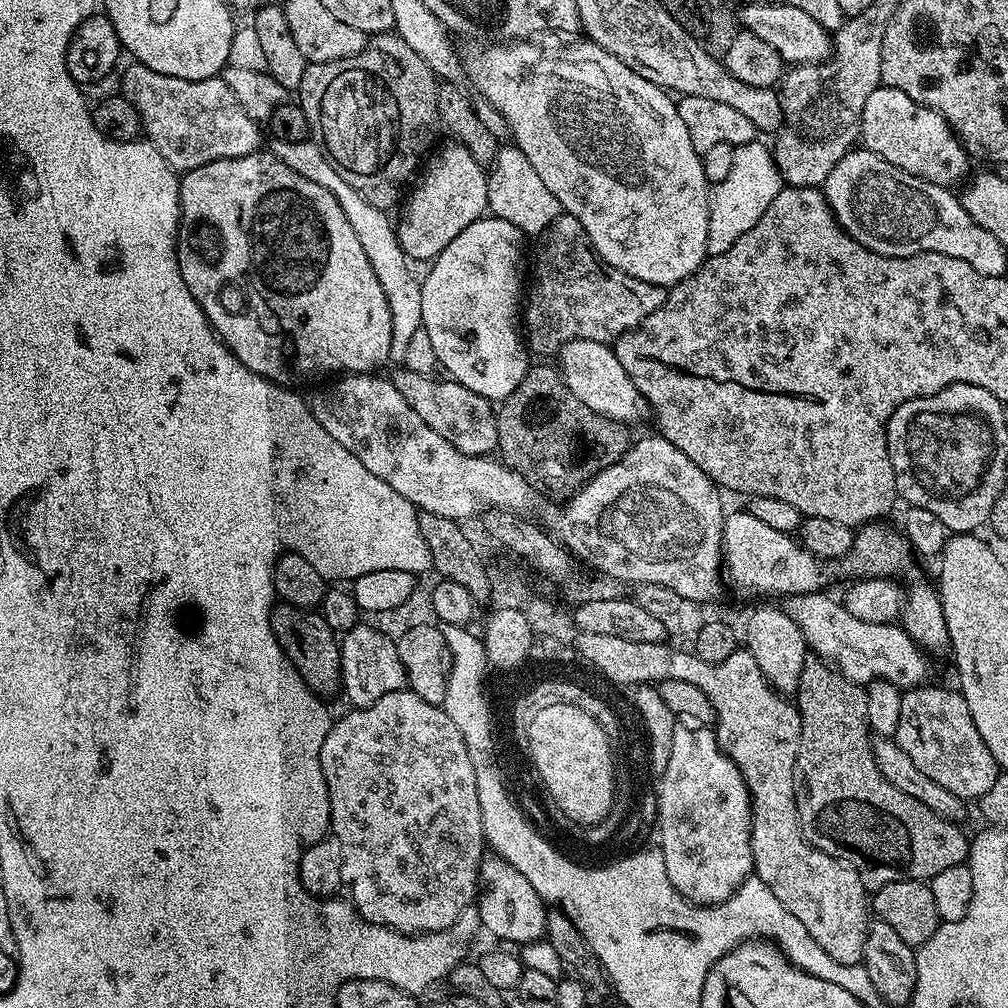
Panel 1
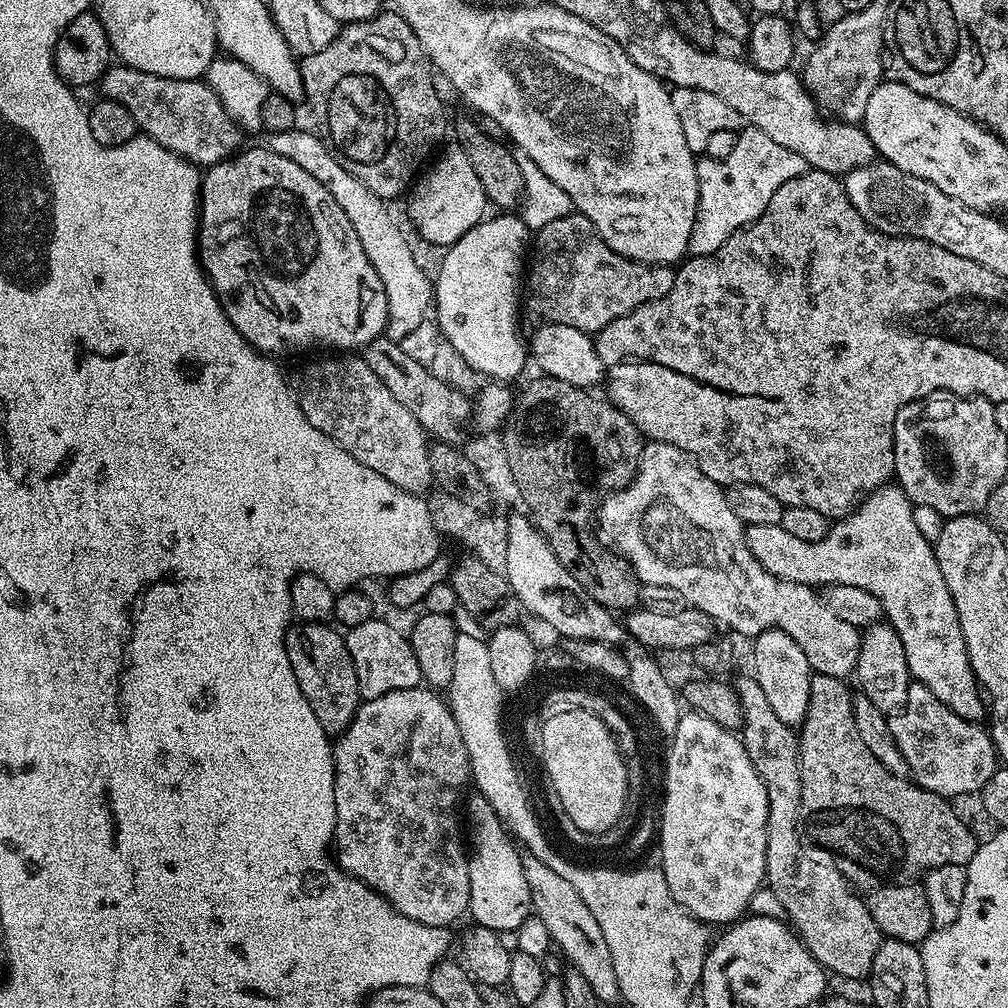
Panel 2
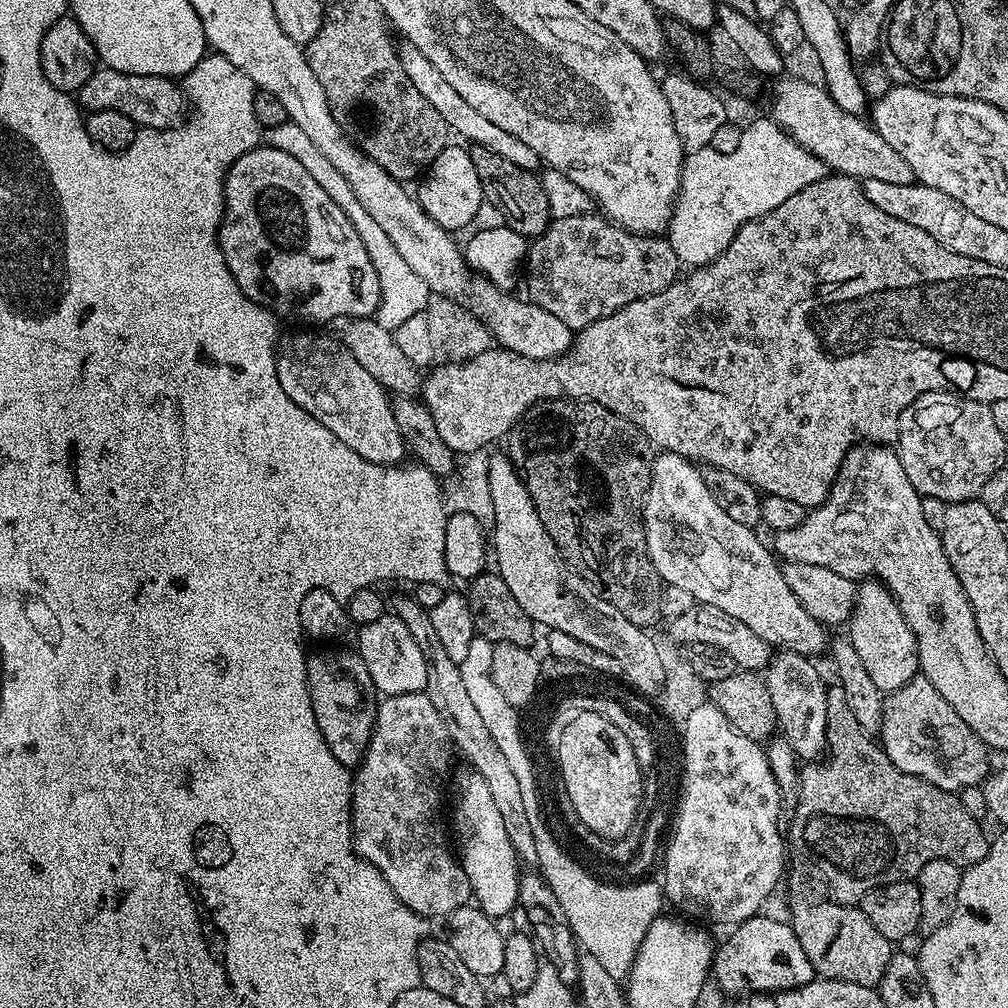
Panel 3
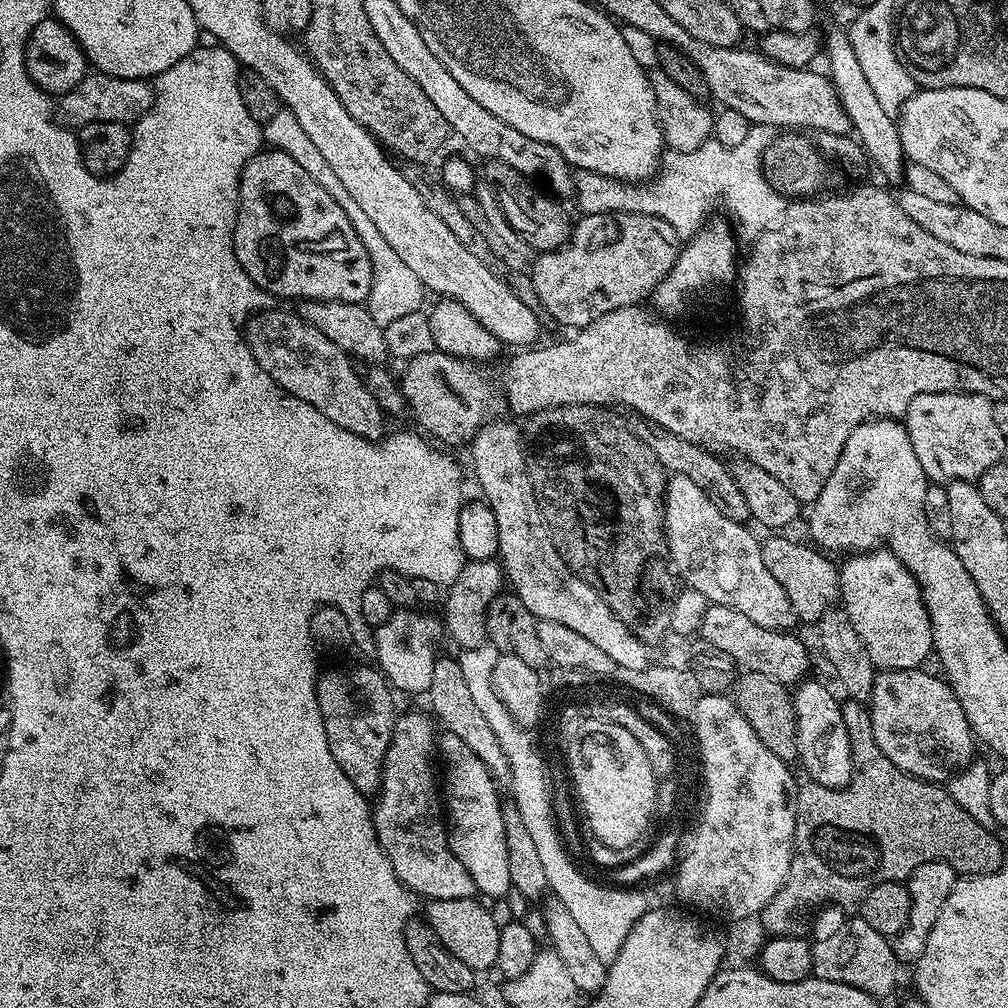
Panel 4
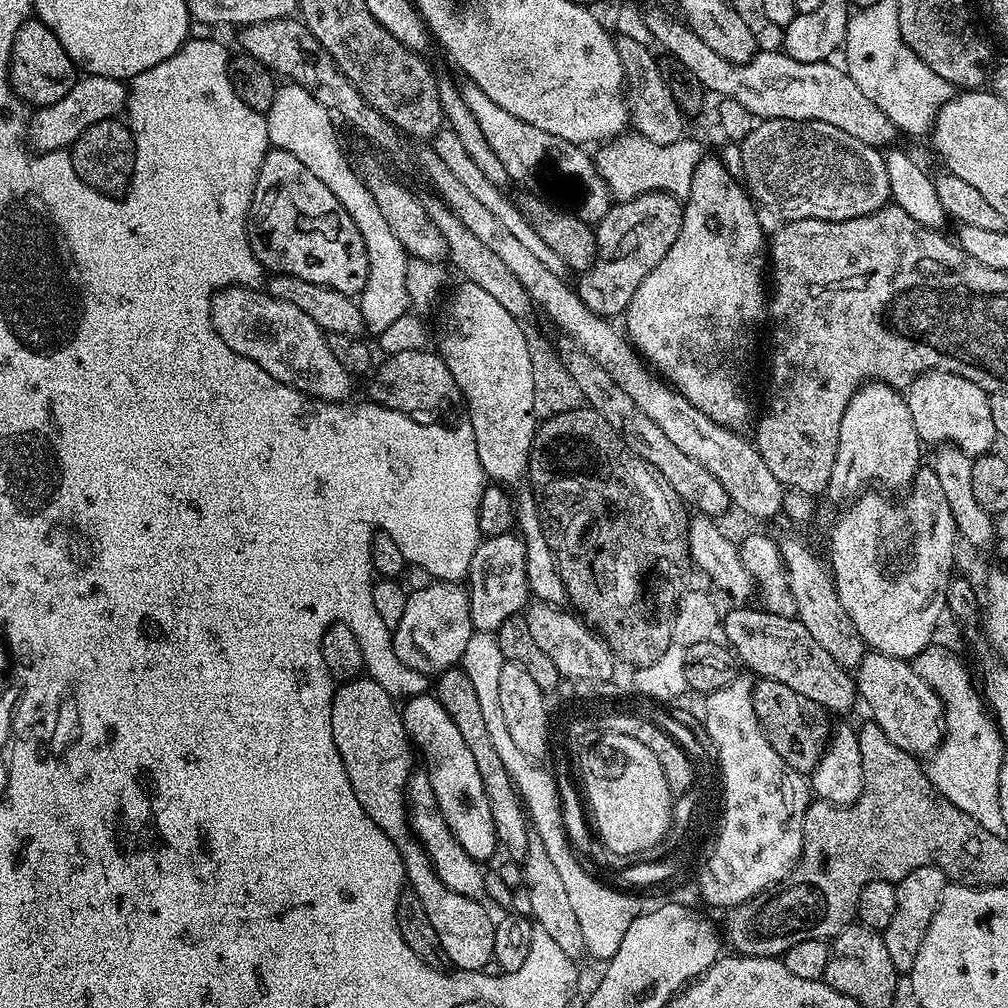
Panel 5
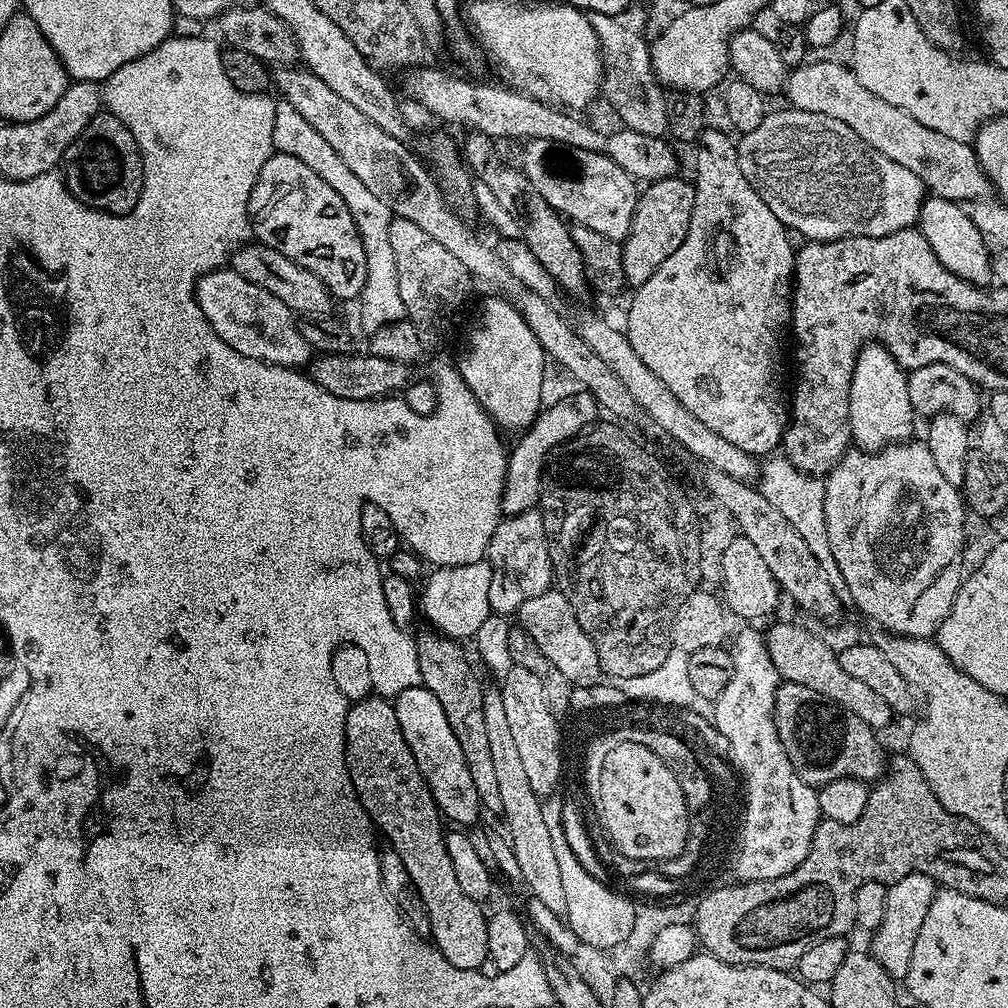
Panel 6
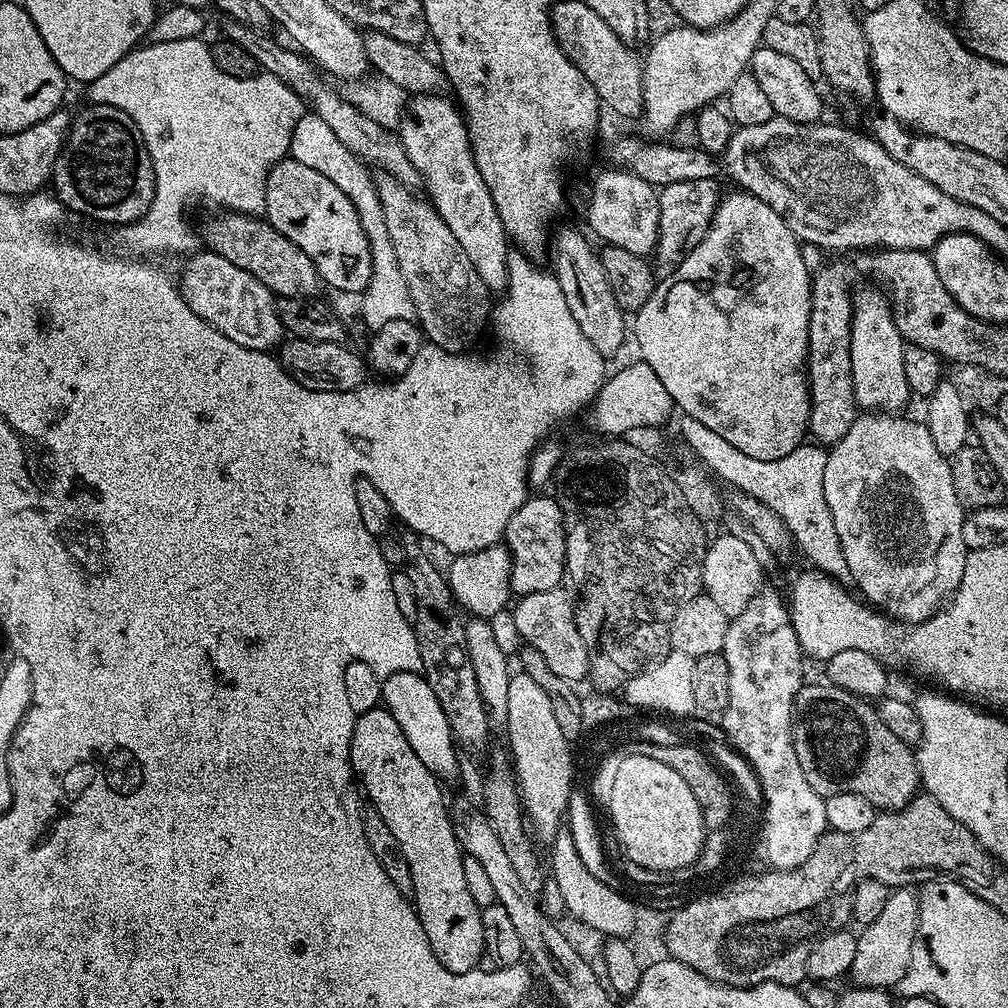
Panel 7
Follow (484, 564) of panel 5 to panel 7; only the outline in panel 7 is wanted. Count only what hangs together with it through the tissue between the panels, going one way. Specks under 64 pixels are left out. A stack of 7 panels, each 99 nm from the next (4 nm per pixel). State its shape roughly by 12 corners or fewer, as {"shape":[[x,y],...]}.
{"shape":[[554,497],[514,510],[503,543],[517,597],[561,587],[567,537]]}

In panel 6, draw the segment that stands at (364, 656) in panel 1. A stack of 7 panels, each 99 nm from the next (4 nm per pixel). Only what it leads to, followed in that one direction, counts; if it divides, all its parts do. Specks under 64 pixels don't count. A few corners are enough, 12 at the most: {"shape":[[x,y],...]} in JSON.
{"shape":[[487,559],[433,567],[419,611],[441,636],[475,637],[493,615]]}

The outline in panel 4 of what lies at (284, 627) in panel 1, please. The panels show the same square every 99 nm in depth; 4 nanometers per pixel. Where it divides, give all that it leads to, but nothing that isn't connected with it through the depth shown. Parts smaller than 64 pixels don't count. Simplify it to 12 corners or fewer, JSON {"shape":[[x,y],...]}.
{"shape":[[348,666],[320,684],[330,754],[379,793],[398,708],[383,672]]}

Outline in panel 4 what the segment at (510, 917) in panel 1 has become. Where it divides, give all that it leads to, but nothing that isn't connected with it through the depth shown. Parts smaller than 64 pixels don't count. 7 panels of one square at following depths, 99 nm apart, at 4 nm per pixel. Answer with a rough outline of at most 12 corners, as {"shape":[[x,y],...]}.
{"shape":[[439,733],[454,858],[481,897],[511,893],[504,804],[490,770]]}

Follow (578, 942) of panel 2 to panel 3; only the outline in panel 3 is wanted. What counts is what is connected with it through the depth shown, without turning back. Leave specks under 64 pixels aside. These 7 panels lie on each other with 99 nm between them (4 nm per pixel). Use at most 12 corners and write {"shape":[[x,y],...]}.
{"shape":[[411,595],[390,608],[426,662],[423,692],[455,751],[482,774],[510,846],[535,865],[518,778]]}

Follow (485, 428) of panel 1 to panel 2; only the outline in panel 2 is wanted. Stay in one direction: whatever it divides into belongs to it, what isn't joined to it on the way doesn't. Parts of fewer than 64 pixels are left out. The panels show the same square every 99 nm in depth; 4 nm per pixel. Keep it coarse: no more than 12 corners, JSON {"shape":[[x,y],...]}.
{"shape":[[382,335],[362,359],[433,441],[460,446],[474,404]]}

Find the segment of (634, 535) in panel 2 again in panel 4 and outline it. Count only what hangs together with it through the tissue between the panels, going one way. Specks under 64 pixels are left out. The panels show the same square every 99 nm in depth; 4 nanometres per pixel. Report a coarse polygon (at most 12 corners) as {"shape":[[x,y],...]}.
{"shape":[[689,478],[662,492],[675,575],[779,632],[797,623],[762,544]]}

